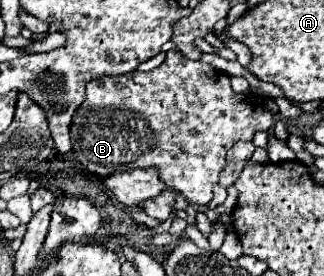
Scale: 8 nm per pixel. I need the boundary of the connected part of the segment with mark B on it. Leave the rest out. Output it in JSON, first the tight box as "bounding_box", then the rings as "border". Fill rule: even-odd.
{"bounding_box":[70,51,274,205],"border":[[[168,51],[164,63],[148,73],[132,71],[90,81],[86,85],[86,99],[72,119],[70,139],[76,159],[92,175],[110,177],[114,171],[158,167],[166,187],[180,191],[194,205],[208,205],[212,187],[226,165],[228,149],[240,139],[252,141],[256,131],[268,131],[272,123],[274,113],[266,109],[262,97],[256,97],[252,91],[234,93],[226,73],[216,71],[208,63],[190,61],[178,51]]]}

